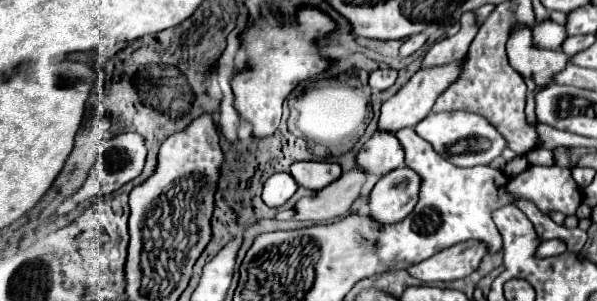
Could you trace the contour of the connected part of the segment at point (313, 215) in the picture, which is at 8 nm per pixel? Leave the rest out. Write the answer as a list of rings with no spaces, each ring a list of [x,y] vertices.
[[[361,167],[345,171],[337,181],[317,191],[313,197],[303,197],[295,205],[295,221],[327,223],[331,219],[343,217],[353,201],[361,195],[367,181],[367,173]]]

